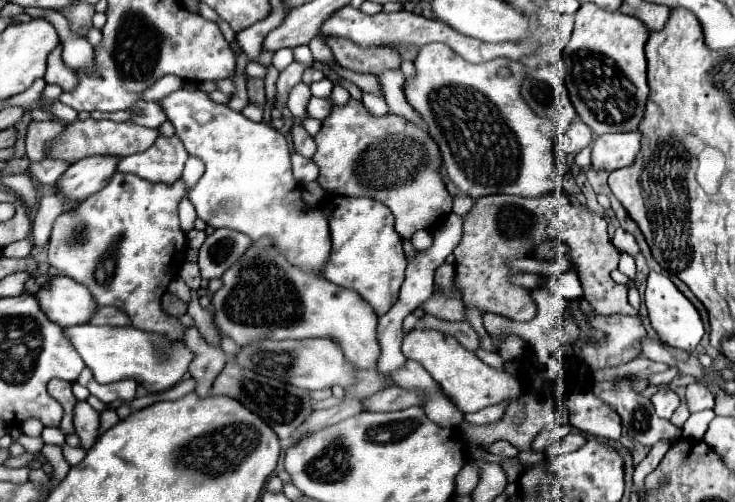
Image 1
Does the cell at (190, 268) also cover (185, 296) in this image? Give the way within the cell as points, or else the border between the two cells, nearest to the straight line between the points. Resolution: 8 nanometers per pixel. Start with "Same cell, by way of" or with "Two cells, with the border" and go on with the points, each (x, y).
Two cells, with the border (178, 276), (181, 276), (181, 279), (185, 281), (187, 287), (189, 287), (189, 289), (191, 290)

